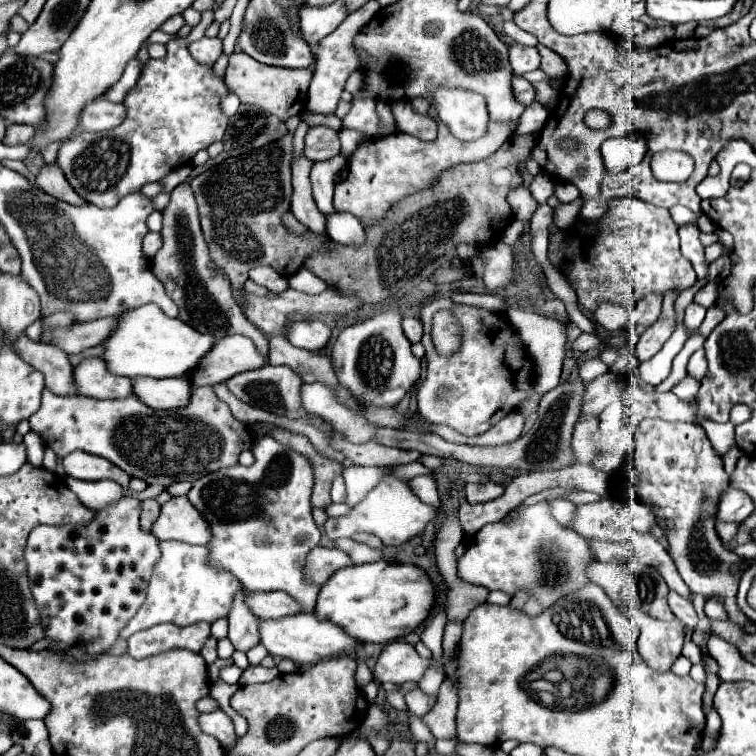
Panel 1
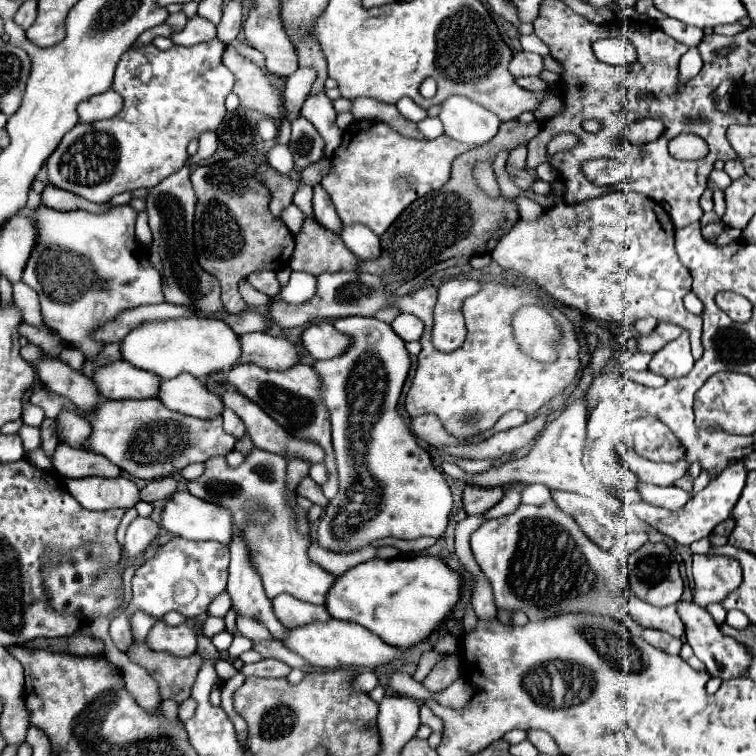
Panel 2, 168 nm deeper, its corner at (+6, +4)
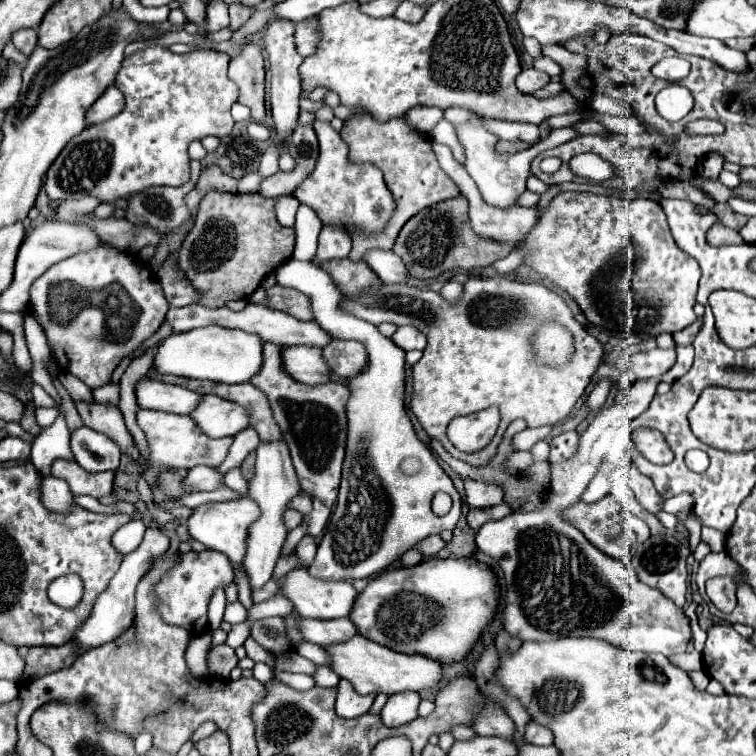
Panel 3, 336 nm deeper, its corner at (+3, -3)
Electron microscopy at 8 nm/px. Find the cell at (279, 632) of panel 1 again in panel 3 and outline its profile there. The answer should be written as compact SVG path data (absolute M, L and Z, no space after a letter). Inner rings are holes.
M354 636L348 642L326 648L332 658L332 670L352 682L360 694L398 694L398 692L422 692L432 690L442 680L442 666L426 656L408 656L380 646L364 636Z

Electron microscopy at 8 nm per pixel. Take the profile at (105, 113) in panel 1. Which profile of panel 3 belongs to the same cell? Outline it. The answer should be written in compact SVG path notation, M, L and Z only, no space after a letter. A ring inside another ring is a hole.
M108 86L108 90L104 90L104 94L90 106L86 120L88 124L100 124L116 114L120 114L124 108L124 96L116 86Z

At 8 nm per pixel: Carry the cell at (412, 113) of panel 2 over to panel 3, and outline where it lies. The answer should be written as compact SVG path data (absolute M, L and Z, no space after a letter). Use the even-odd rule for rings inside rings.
M416 106L410 112L406 112L406 120L412 128L428 134L442 120L442 110L440 108L428 108L428 106Z

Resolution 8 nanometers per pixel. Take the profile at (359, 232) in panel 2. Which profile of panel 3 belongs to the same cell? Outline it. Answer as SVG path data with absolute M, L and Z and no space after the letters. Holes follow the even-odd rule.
M370 250L364 260L384 284L406 284L410 280L410 276L406 276L406 264L402 264L402 258L394 252Z

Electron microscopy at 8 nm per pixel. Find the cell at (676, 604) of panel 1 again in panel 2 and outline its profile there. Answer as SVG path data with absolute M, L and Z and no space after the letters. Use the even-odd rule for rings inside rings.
M679 601L677 603L677 609L679 609L679 617L683 617L683 625L685 625L685 637L687 637L687 643L693 647L695 655L705 663L707 671L713 675L713 677L719 677L719 679L733 679L733 677L741 677L741 671L749 665L751 661L751 653L745 645L737 643L735 639L723 635L719 631L719 627L715 625L713 617L693 605L693 603L687 603L687 601Z

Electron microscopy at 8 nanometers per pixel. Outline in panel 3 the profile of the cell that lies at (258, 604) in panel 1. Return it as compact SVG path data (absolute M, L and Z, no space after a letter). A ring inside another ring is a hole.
M302 618L300 628L302 628L304 638L308 642L318 644L318 646L340 644L342 640L348 640L350 636L358 634L358 630L350 622L350 618L338 618L338 620L310 620L310 618Z

